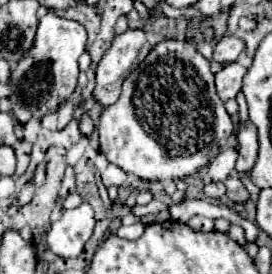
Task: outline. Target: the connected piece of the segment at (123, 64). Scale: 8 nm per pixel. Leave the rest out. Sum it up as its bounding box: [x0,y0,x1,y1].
[93,30,152,106]

